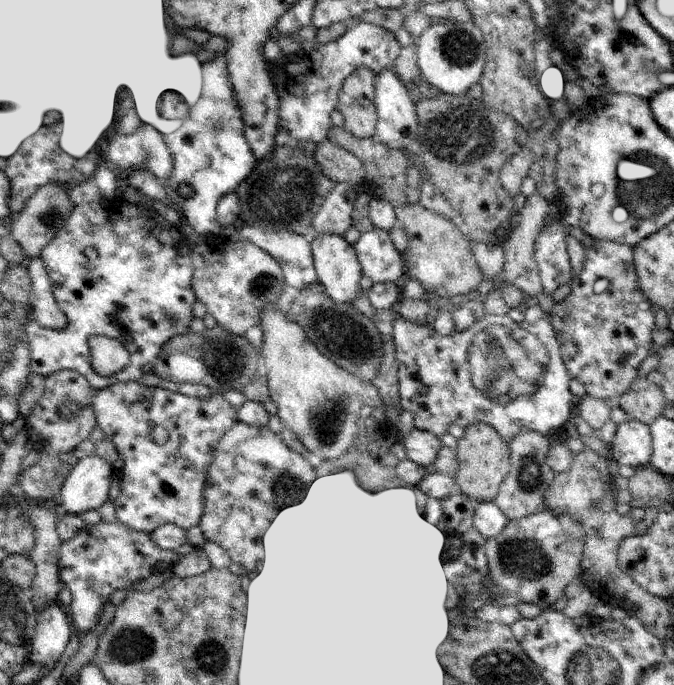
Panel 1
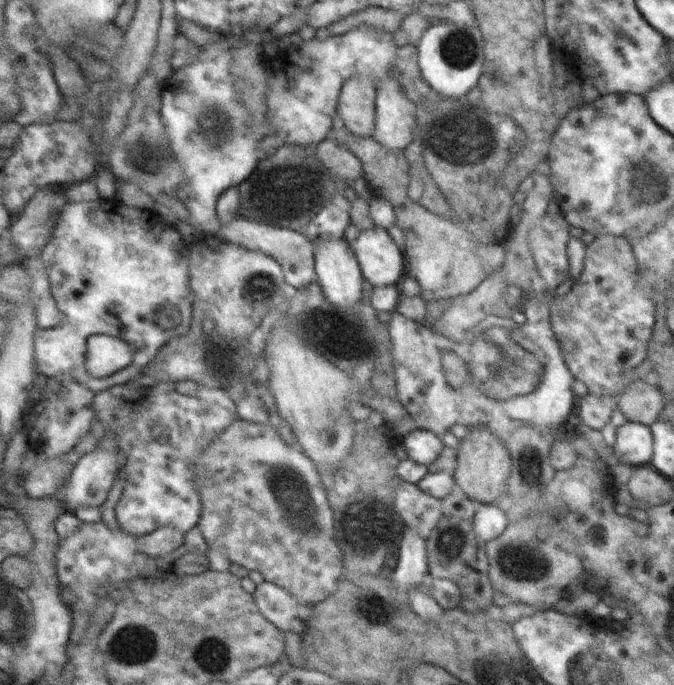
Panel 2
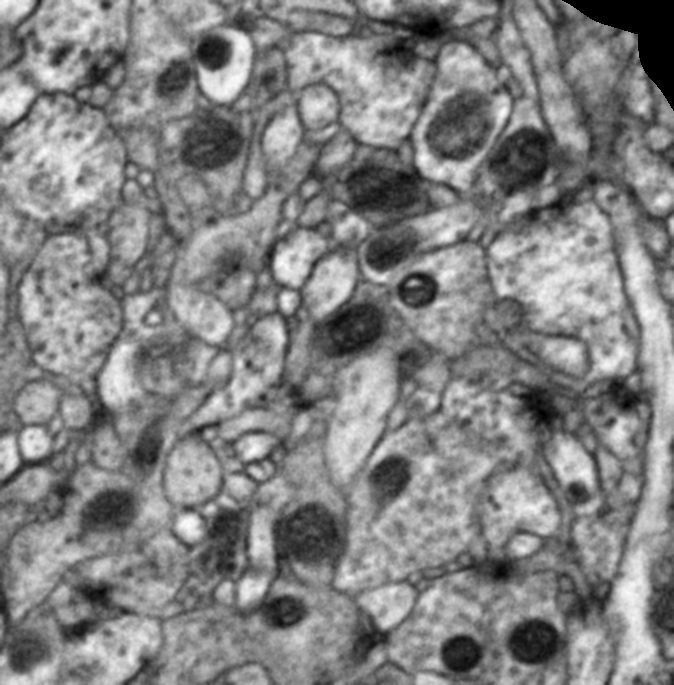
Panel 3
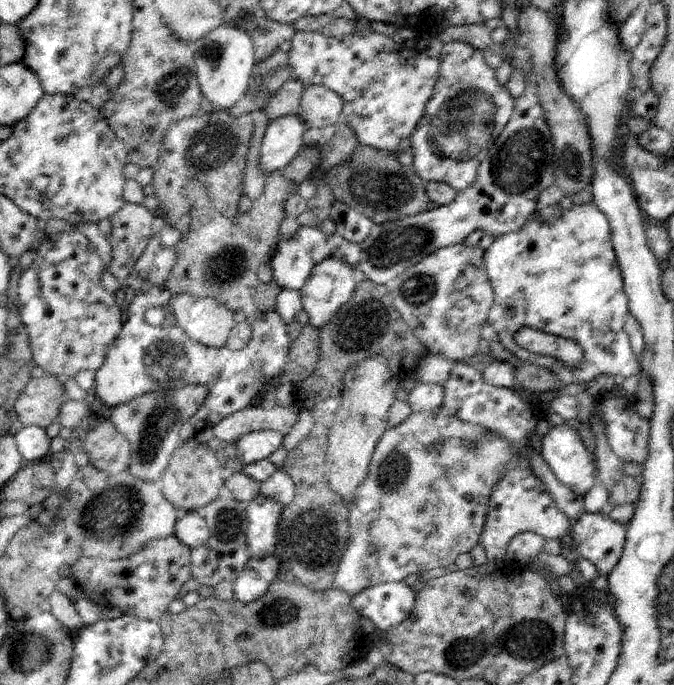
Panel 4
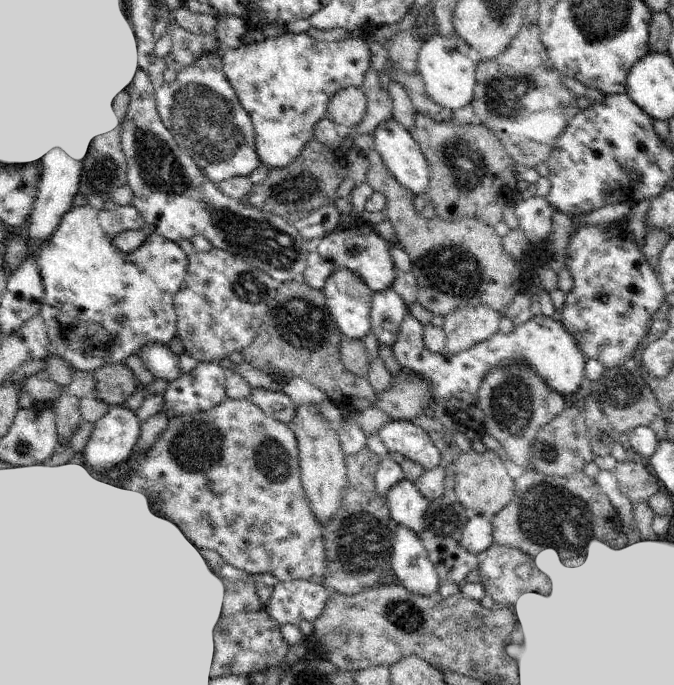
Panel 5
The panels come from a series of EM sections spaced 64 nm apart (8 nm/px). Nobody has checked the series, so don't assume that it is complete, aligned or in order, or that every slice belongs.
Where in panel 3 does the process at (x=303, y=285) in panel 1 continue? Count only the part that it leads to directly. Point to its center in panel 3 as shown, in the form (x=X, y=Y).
(x=523, y=160)

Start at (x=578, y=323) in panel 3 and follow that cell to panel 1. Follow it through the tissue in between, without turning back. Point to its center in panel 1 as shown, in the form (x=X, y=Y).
(x=118, y=271)

